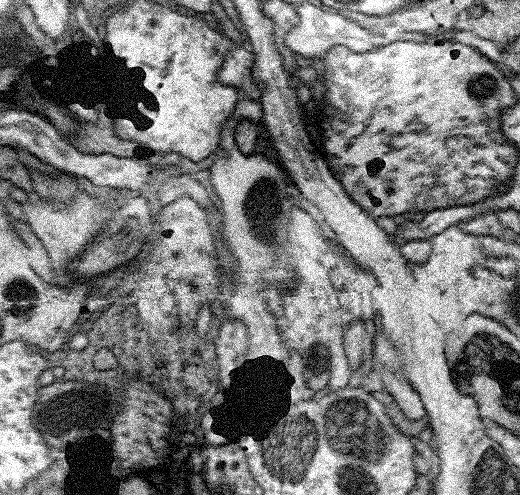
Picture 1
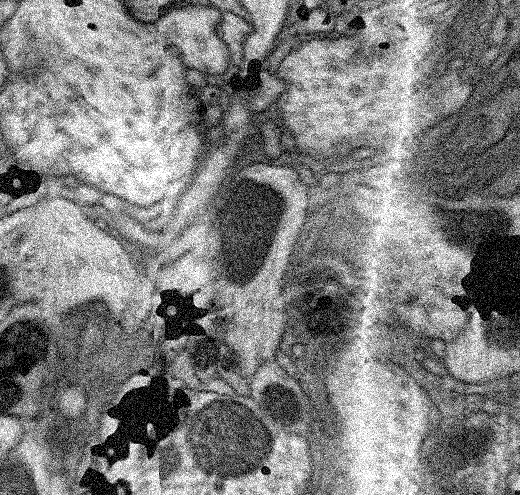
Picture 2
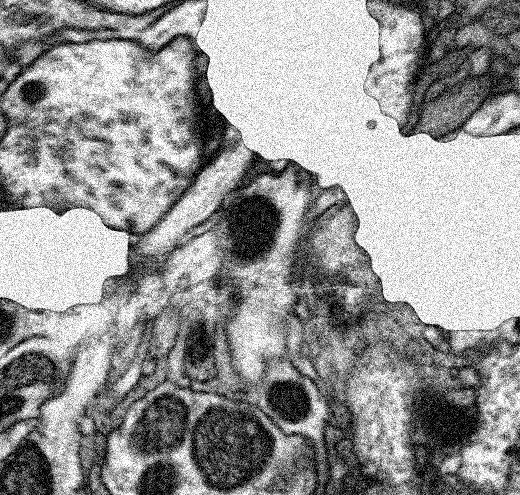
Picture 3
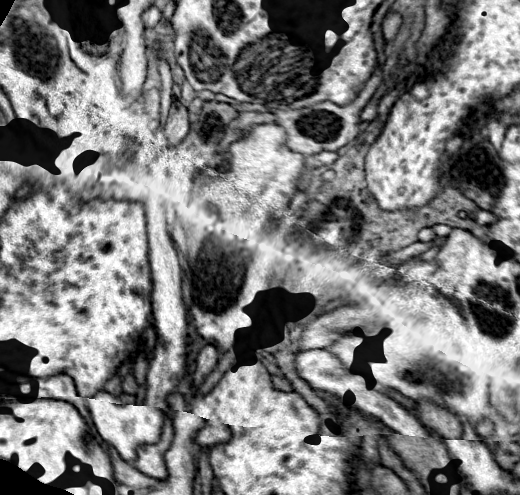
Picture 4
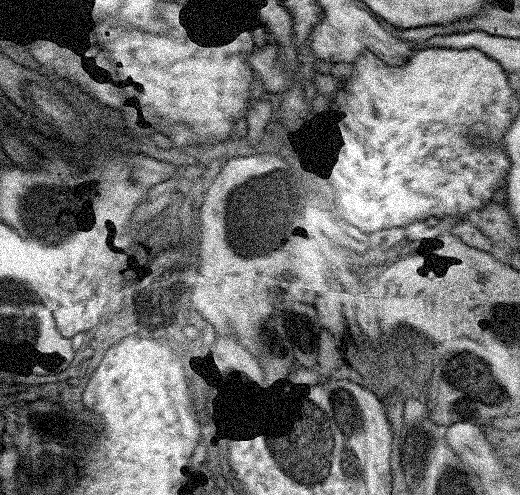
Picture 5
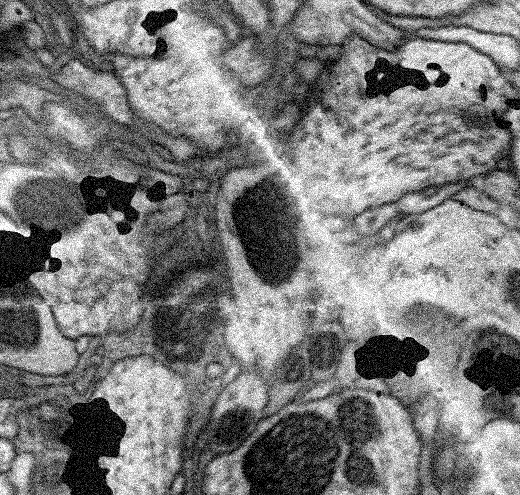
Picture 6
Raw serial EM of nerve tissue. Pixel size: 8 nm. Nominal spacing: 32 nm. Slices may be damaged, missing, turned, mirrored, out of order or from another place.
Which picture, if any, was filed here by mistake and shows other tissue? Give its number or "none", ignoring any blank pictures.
none

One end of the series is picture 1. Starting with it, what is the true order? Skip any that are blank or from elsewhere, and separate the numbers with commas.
1, 3, 4, 2, 5, 6

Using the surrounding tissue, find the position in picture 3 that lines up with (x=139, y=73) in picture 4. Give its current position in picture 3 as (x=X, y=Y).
(x=99, y=366)

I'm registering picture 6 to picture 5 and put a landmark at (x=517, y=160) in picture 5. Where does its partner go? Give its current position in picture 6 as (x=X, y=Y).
(x=518, y=135)

